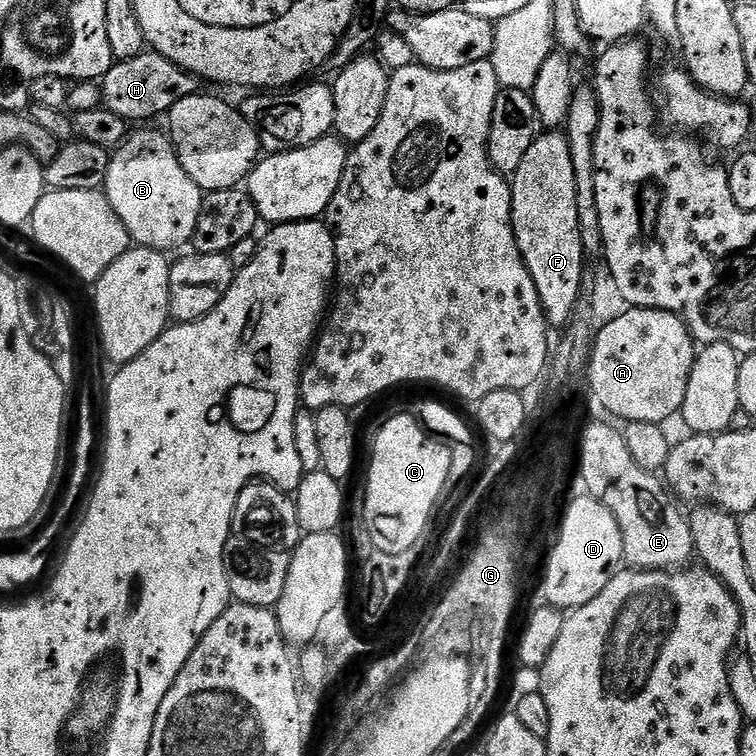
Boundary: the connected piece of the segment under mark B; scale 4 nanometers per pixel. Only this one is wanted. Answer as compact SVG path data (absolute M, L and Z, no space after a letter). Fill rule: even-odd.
M133 131L128 139L111 153L110 170L106 174L106 182L102 189L107 196L110 206L114 206L114 214L122 218L129 237L139 247L169 250L187 245L192 239L194 230L200 221L200 211L204 205L205 193L182 170L182 162L178 162L176 150L171 139L160 132Z

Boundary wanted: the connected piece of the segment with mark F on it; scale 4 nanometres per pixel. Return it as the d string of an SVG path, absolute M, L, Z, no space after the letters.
M548 130L537 135L530 150L526 150L526 158L522 158L522 166L511 173L510 187L516 245L524 265L534 278L544 317L553 329L564 330L574 314L586 271L586 255L578 222L574 162L570 162L567 135L560 130Z

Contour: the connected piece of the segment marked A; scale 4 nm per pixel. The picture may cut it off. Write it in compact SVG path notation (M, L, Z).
M630 308L628 314L615 319L597 336L586 375L587 383L592 383L591 395L599 399L613 417L621 416L621 421L663 425L664 420L679 413L686 398L686 382L690 382L690 370L696 361L697 351L691 332L684 325L684 321L673 312Z

